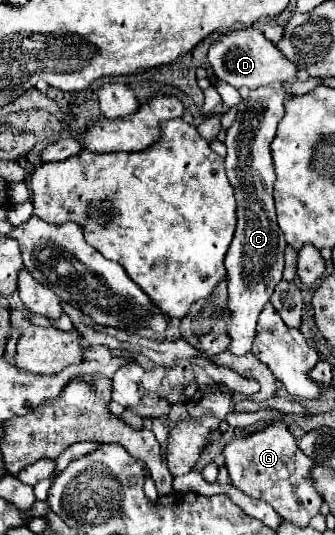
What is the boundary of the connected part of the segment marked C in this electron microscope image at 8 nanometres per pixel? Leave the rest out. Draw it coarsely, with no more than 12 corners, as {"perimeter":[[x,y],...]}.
{"perimeter":[[285,87],[227,129],[237,231],[225,255],[229,351],[247,355],[283,273],[271,141]]}

